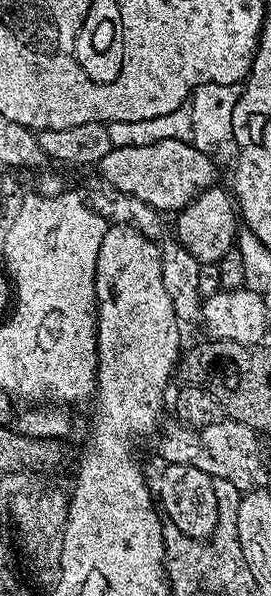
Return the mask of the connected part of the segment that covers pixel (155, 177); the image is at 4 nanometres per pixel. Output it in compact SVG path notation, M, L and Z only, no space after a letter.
M171 138L170 140L158 140L154 144L142 144L141 146L114 146L98 164L98 171L105 178L107 185L114 190L120 190L123 194L133 194L138 200L151 204L155 210L161 212L179 212L187 203L193 202L197 193L202 190L215 187L217 163L211 157L197 150L191 141L183 138Z

